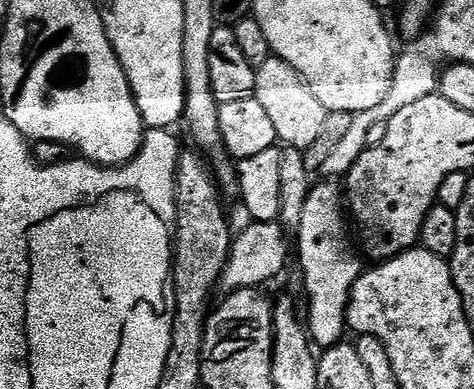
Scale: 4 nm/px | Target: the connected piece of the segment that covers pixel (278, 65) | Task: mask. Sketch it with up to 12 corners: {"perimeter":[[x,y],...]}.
{"perimeter":[[284,59],[257,68],[253,97],[280,144],[303,151],[325,105]]}

